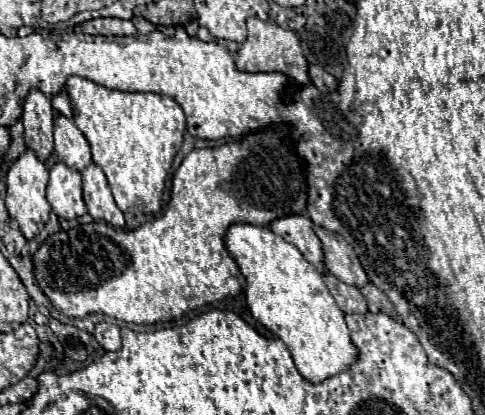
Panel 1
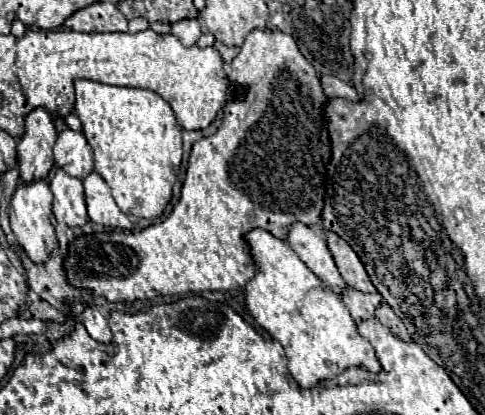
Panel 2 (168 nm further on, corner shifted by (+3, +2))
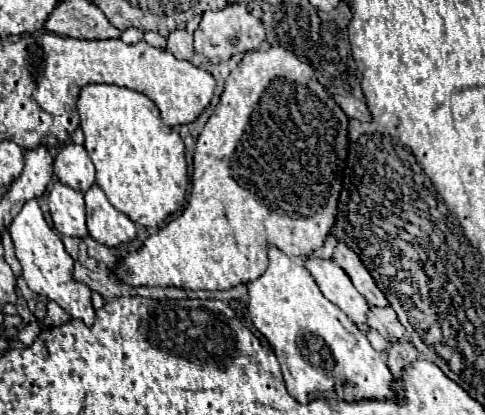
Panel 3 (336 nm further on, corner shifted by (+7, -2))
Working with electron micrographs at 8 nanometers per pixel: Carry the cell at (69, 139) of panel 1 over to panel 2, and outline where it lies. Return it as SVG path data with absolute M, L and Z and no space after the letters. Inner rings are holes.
M69 128L59 132L53 154L55 164L63 168L69 176L85 178L93 170L93 150L87 144L83 132L75 132Z

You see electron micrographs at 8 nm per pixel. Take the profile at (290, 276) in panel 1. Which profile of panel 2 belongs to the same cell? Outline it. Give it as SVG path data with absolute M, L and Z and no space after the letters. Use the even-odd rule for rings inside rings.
M261 228L249 230L243 240L257 266L255 276L245 286L247 308L257 324L281 342L289 360L289 372L301 388L311 388L319 380L335 378L351 366L363 366L373 372L381 370L373 346L359 336L349 310L337 294L299 260L285 240Z

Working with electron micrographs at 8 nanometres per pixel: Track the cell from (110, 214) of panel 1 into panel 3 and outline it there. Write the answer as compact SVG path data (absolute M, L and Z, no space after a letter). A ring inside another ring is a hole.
M93 184L85 192L87 202L87 228L89 236L103 246L117 248L137 238L135 224L119 210L115 210L103 190Z

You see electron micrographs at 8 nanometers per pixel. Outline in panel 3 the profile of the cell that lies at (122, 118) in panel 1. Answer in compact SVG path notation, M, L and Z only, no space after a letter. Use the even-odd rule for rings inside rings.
M87 84L81 94L79 94L79 100L77 100L77 110L79 110L79 116L81 116L81 130L85 132L85 150L89 152L89 158L93 160L95 168L97 168L97 186L105 192L107 200L123 214L127 214L135 224L141 224L145 228L157 228L169 214L177 212L183 202L185 202L185 194L187 194L187 188L189 188L189 178L187 178L187 160L185 160L185 144L179 136L179 132L175 128L169 128L161 122L161 116L159 116L159 110L157 106L141 92L135 92L135 90L129 90L129 88L121 88L121 86L113 86L113 84Z

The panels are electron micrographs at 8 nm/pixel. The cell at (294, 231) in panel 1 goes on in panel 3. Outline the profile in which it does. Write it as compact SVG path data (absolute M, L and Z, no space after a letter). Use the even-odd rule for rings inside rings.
M307 258L305 266L311 272L311 276L315 278L323 296L327 300L331 300L333 304L337 304L349 316L351 322L355 322L363 332L367 332L369 330L369 324L367 324L369 304L355 290L349 276L333 260Z

